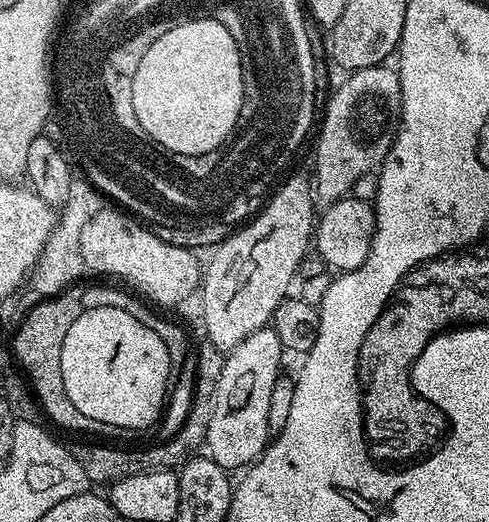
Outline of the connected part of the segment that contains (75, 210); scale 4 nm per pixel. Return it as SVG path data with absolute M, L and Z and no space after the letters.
M75 176L70 185L70 191L67 194L67 200L61 207L61 218L65 222L56 223L53 227L53 232L49 237L47 244L44 245L40 260L36 265L41 267L41 274L37 274L37 288L41 292L47 292L50 297L61 293L69 286L74 285L80 281L85 274L88 275L89 269L85 259L81 255L79 248L79 236L82 234L83 227L91 218L104 209L105 198L104 195L83 176Z

